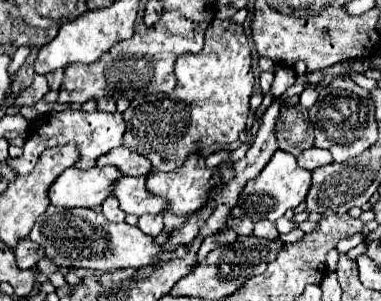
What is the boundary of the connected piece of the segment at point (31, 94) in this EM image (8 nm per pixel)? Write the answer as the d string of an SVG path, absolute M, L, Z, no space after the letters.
M34 75L34 81L32 81L32 85L26 89L26 91L22 91L18 97L16 97L16 105L18 107L24 107L24 105L34 105L34 103L38 103L44 95L48 93L48 83L46 83L46 77L44 75Z

